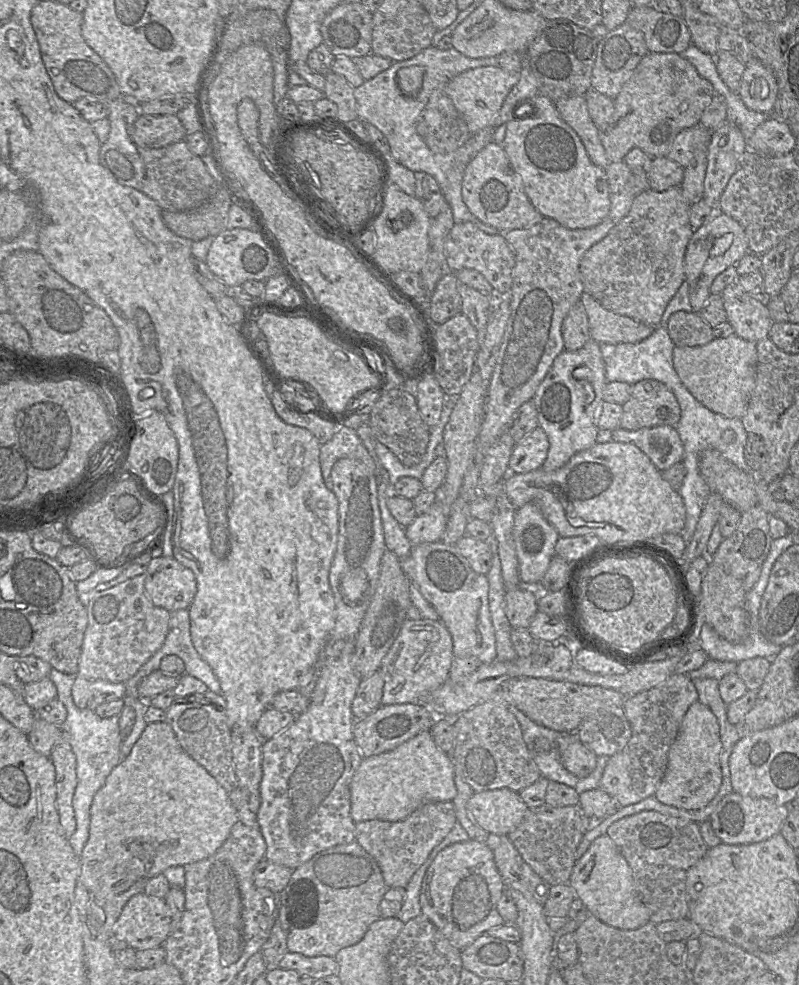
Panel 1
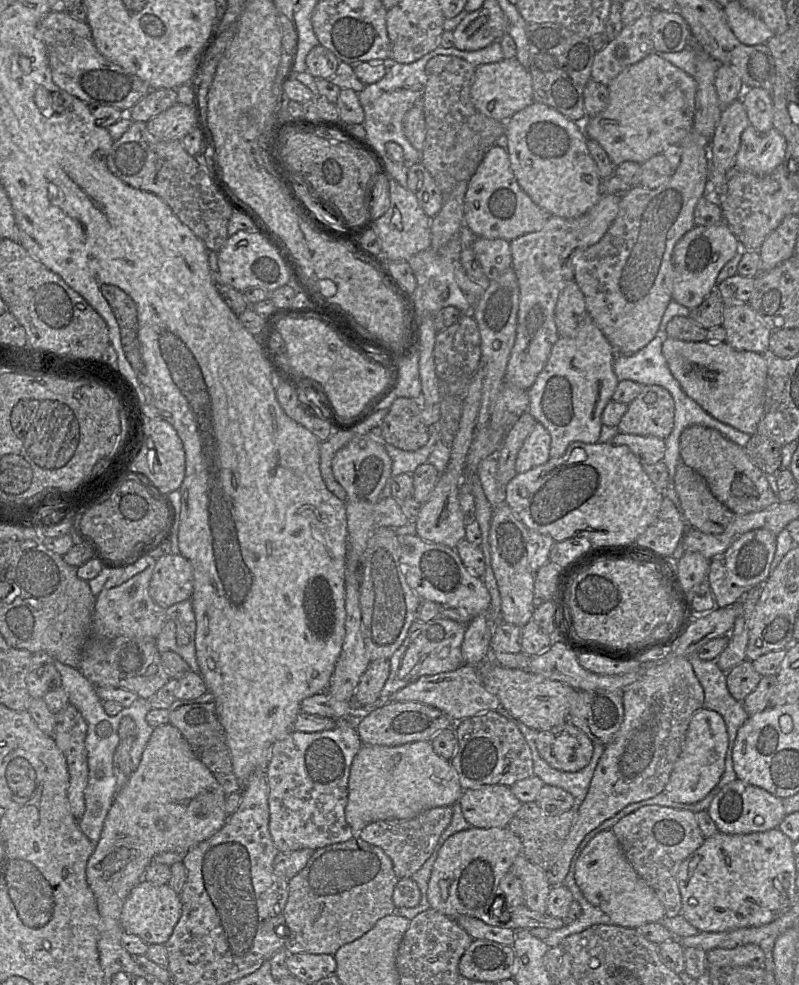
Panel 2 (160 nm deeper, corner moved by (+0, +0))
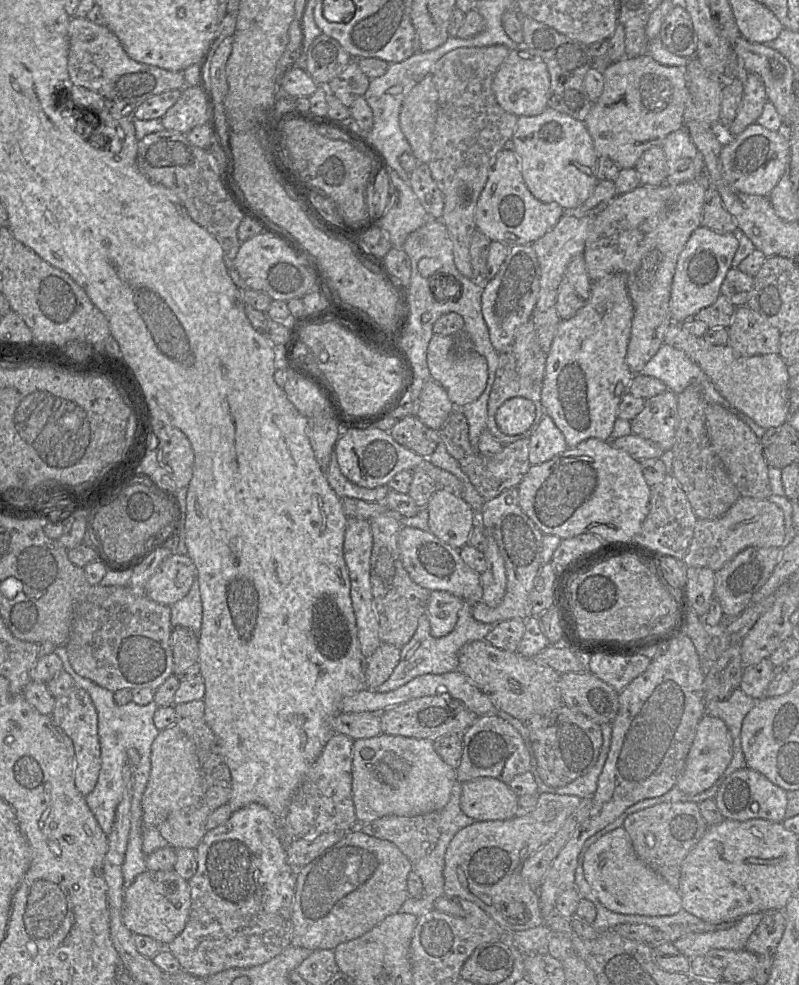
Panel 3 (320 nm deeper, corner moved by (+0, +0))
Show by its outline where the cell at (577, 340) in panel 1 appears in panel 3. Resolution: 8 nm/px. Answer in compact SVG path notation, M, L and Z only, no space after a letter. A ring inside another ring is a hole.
M583 254L568 264L558 288L556 310L561 320L572 317L588 301L592 281Z

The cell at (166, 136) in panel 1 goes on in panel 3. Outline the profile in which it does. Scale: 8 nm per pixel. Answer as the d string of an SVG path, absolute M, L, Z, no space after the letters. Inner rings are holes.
M201 84L185 86L176 103L161 117L164 130L187 134L196 126L211 124L208 92Z

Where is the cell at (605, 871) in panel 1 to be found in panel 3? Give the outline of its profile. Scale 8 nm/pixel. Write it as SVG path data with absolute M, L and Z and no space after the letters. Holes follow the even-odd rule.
M623 827L616 828L594 842L586 851L584 877L598 900L619 914L672 916L682 910L678 890L639 859Z

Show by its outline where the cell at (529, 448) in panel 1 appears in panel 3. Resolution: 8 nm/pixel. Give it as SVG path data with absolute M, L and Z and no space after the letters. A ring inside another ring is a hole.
M544 415L529 438L529 462L539 465L568 449L562 431L549 415Z

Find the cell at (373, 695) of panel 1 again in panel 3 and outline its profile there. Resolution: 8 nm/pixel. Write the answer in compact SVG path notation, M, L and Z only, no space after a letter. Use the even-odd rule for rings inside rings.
M383 643L366 660L366 689L375 690L392 674L400 660L401 649L391 644Z

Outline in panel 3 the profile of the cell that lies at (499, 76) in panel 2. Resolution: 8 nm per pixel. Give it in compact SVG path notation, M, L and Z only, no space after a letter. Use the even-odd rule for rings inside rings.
M510 50L499 66L492 82L492 90L501 108L517 117L537 116L548 107L550 75L546 64L527 51Z

